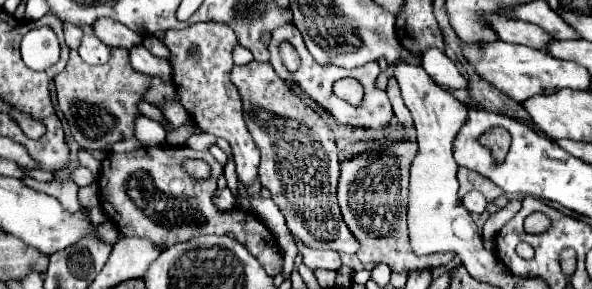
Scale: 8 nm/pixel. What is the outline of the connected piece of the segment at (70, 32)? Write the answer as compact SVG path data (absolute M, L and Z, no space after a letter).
M64 22L64 36L66 36L68 48L78 48L80 40L82 40L82 30L78 26L74 26L74 24Z

